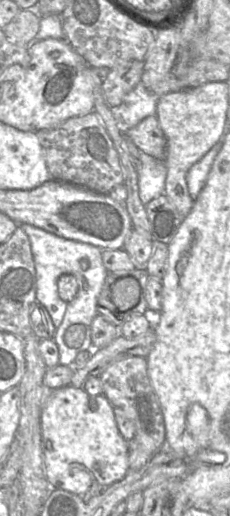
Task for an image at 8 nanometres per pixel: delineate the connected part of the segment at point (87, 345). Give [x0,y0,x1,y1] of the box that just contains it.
[18,224,108,366]

